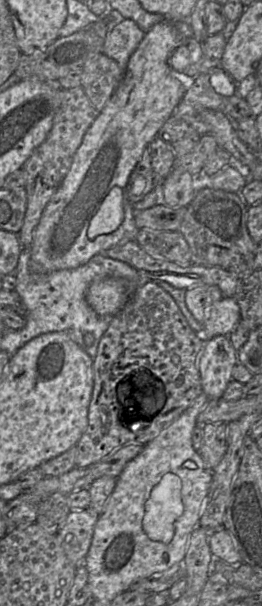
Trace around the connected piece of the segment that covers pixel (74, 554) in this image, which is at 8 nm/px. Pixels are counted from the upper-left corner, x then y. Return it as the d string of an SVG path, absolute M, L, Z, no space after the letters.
M89 507L71 510L63 528L56 534L66 557L75 567L89 550L98 517Z

